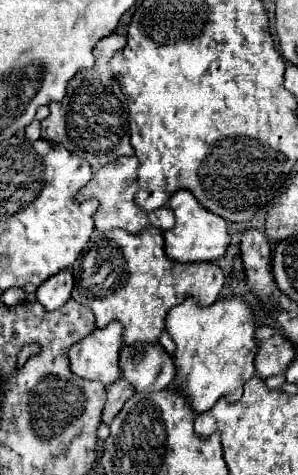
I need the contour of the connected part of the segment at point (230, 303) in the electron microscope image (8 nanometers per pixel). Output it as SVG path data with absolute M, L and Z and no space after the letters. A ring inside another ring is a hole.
M186 296L182 304L168 312L166 330L176 342L176 388L190 396L194 412L210 410L222 396L226 396L228 402L242 398L244 382L256 376L256 328L254 310L238 296L226 296L212 306L200 306L194 298Z

